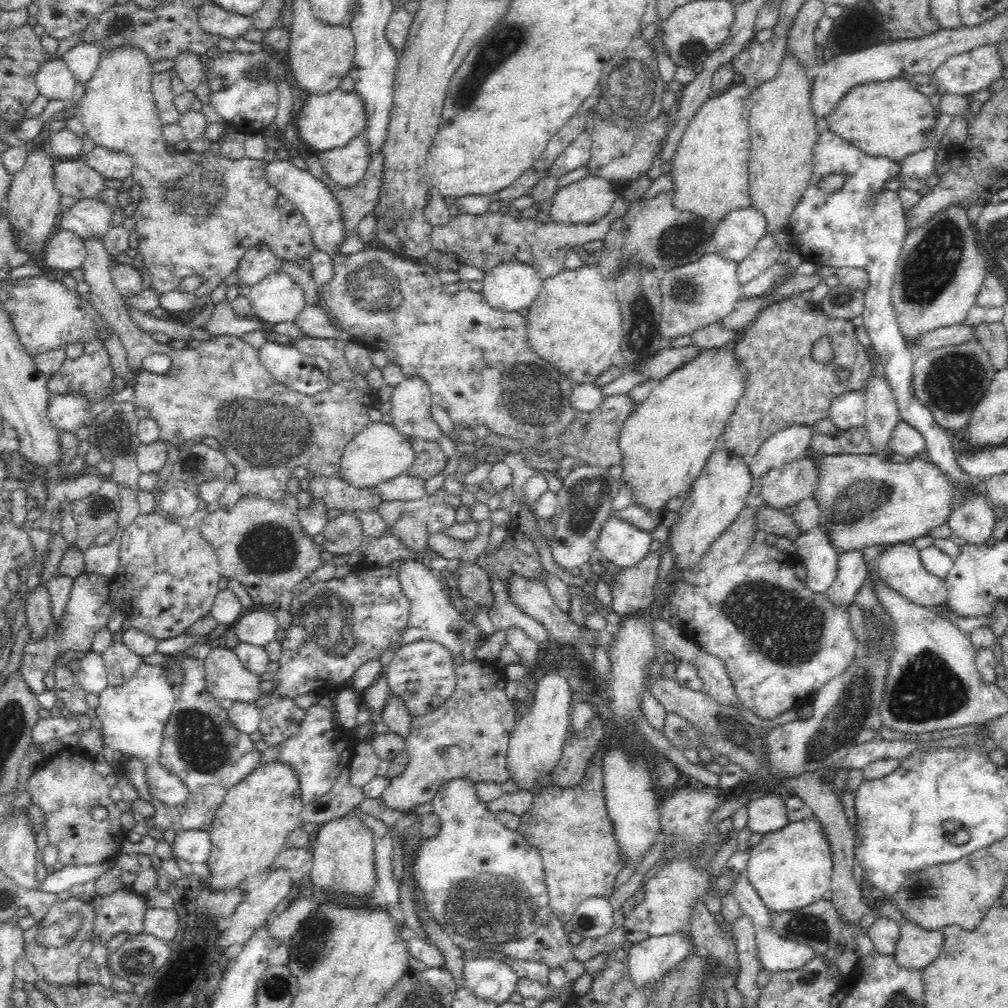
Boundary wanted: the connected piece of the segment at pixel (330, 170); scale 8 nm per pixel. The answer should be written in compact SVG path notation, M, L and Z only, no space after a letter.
M364 134L352 138L340 149L317 153L326 175L344 188L356 186L356 182L362 180L371 159L368 139Z

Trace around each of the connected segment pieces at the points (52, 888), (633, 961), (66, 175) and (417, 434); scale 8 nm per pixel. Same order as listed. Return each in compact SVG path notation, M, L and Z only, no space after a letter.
M114 858L92 865L67 865L55 872L49 872L39 890L46 893L57 894L70 891L75 885L97 881L102 874L114 866Z
M688 929L633 943L627 949L630 981L636 988L658 983L668 970L689 956L690 946L694 945L690 936Z
M56 158L53 165L54 183L60 191L60 214L74 206L81 198L96 199L106 188L104 177L82 158Z
M410 375L400 382L391 403L392 426L399 434L408 440L440 441L444 434L431 416L431 391L420 376Z

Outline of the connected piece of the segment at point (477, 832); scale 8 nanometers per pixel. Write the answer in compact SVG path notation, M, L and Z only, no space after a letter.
M470 778L443 782L431 804L441 825L435 837L421 843L415 855L413 878L423 893L431 918L442 926L452 942L474 953L480 950L503 952L518 960L541 962L550 969L561 969L560 966L574 960L563 923L549 906L545 871L537 848L526 843L519 831L508 830L498 822L496 813L492 813L476 795L475 782Z

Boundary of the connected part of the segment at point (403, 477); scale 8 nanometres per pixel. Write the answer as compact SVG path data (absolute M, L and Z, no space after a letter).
M402 473L396 478L380 482L372 487L376 495L380 495L385 501L415 501L423 498L426 492L424 485L425 480Z

